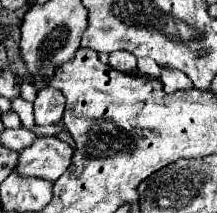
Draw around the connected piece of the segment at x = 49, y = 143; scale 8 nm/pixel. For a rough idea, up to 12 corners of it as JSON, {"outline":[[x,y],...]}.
{"outline":[[40,136],[18,152],[16,174],[54,182],[74,150]]}

